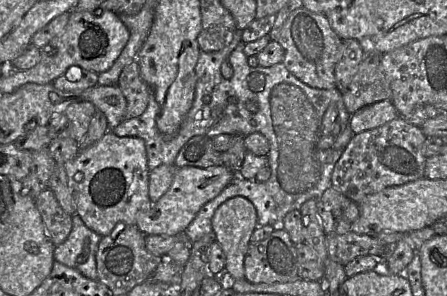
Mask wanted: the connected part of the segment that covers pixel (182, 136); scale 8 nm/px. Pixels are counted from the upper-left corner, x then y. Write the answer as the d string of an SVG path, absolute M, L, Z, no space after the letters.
M240 42L235 50L229 55L234 69L230 79L225 78L219 67L219 76L211 76L205 73L202 78L197 78L195 98L191 109L181 123L178 132L171 139L164 139L157 127L157 118L161 108L156 95L151 91L147 109L138 117L125 119L111 130L119 137L139 137L145 141L148 165L150 170L160 165L174 165L177 155L185 143L194 136L205 135L214 138L221 134L247 136L251 133L261 133L269 142L267 166L271 170L271 176L266 182L256 179L247 180L237 176L223 191L214 199L204 205L198 212L192 223L184 231L184 235L192 244L205 235L213 233L212 219L216 210L227 200L242 196L250 200L256 208L258 226L274 225L281 222L287 213L300 209L302 204L309 199L319 200L321 194L331 185L333 168L342 154L342 150L333 146L328 149L318 149L317 143L321 136L321 124L327 107L334 104L337 107L337 119L340 123L341 132L346 128L351 115L348 113L342 99L342 93L338 88L319 89L306 85L295 77L283 64L283 62L263 67L252 67L248 63L248 57L244 52L244 43Z

